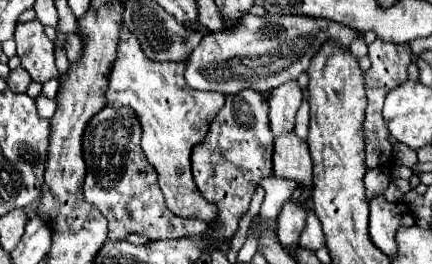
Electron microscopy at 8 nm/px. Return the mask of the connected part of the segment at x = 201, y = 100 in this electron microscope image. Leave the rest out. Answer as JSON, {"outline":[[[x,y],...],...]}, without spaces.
{"outline":[[[123,23],[119,29],[117,57],[111,63],[109,83],[105,91],[107,105],[111,107],[131,107],[141,123],[141,149],[159,177],[159,187],[165,195],[169,211],[185,219],[203,219],[211,223],[217,217],[213,203],[207,203],[197,191],[191,175],[191,151],[205,137],[213,115],[223,107],[225,97],[219,91],[199,91],[185,83],[185,69],[189,57],[181,61],[153,61],[149,59],[137,35],[129,31]]]}

